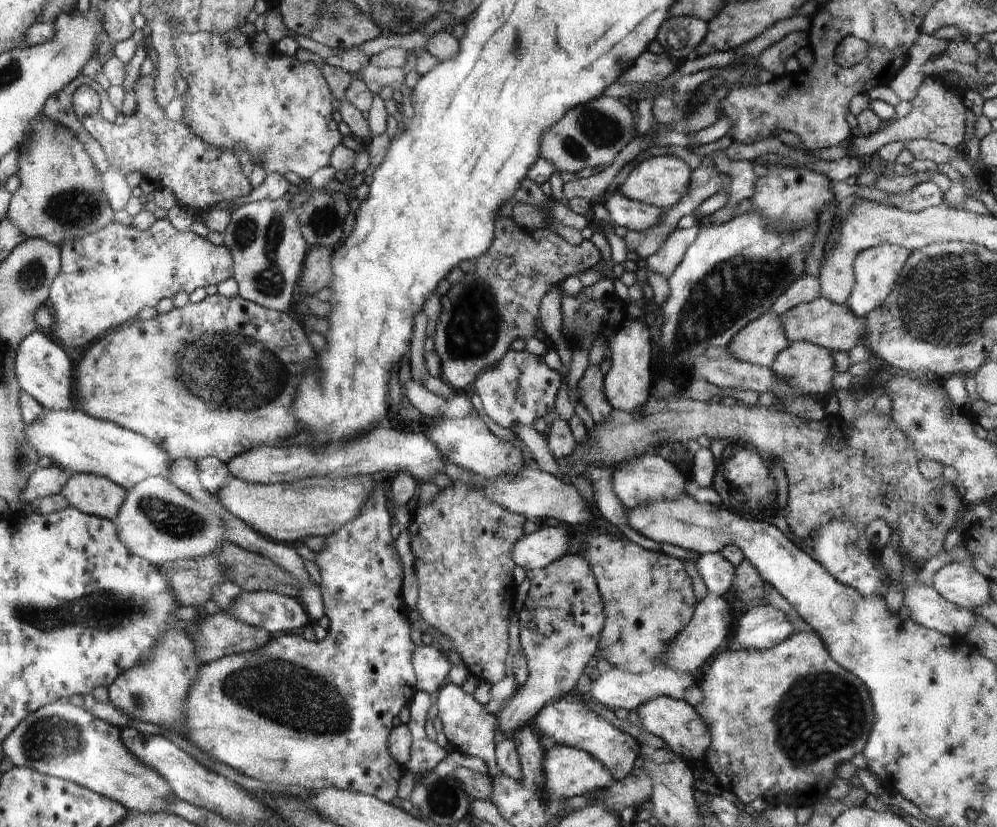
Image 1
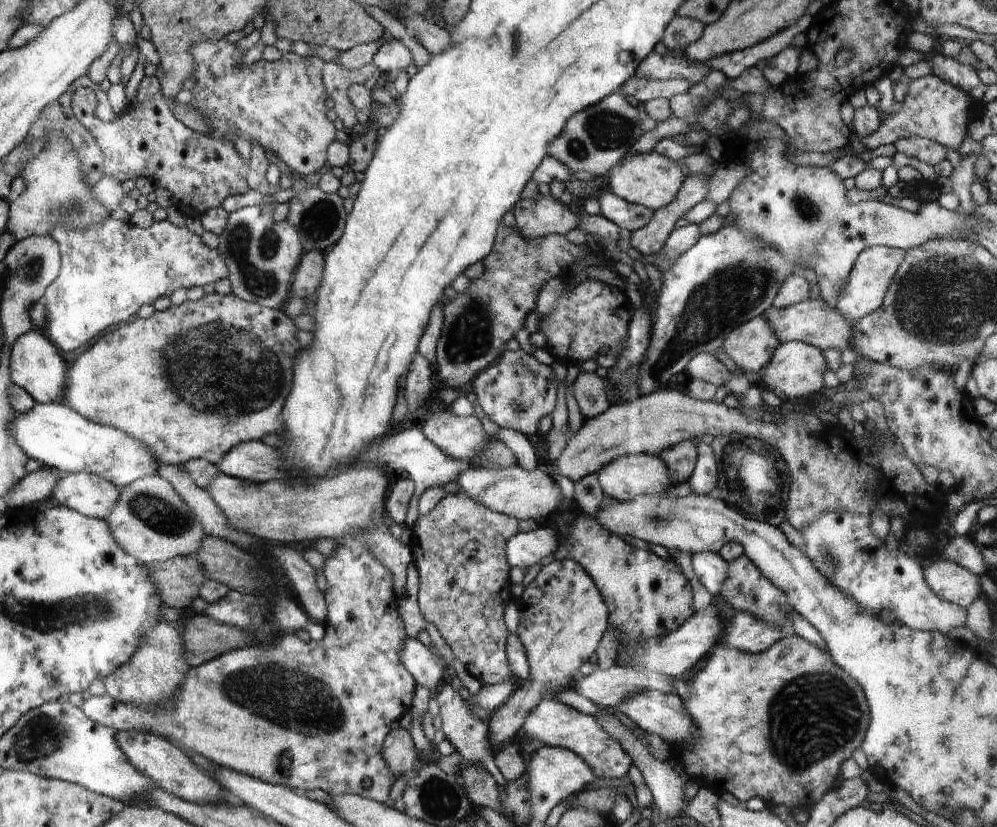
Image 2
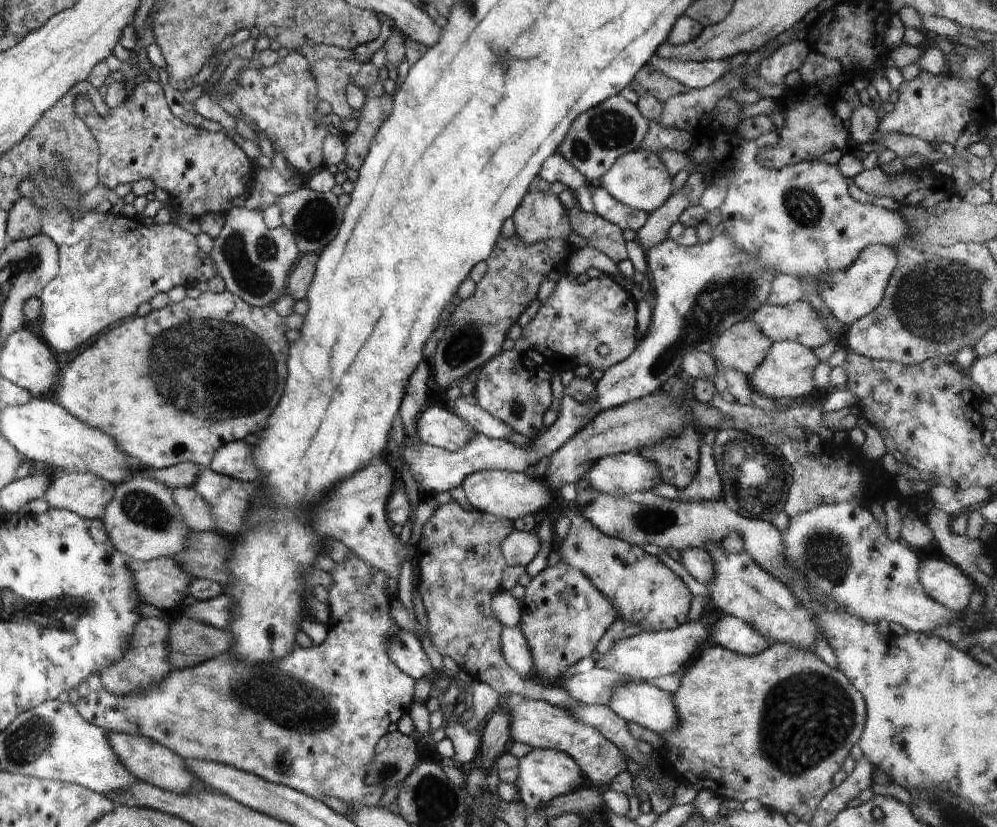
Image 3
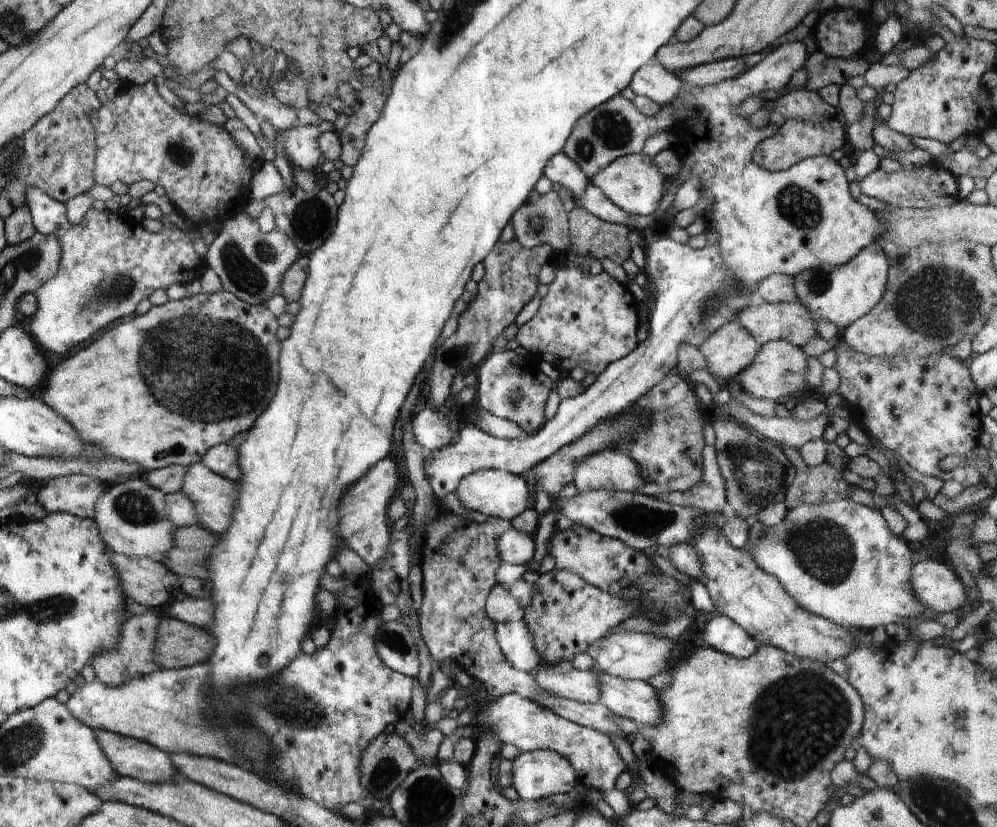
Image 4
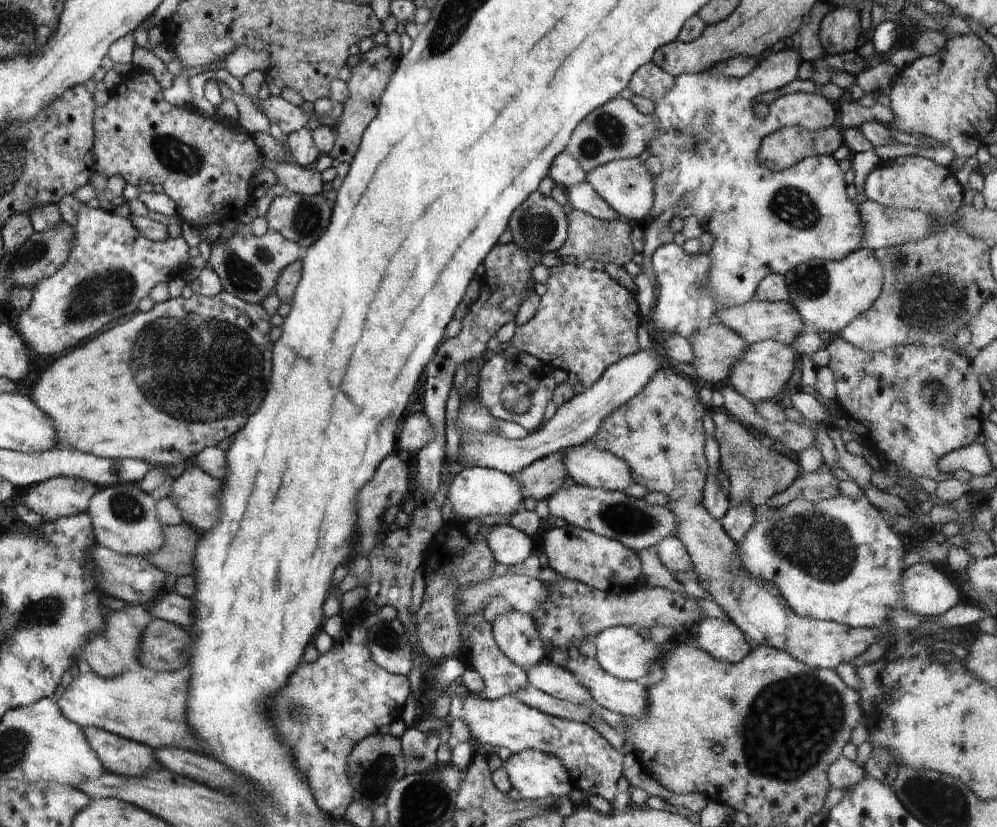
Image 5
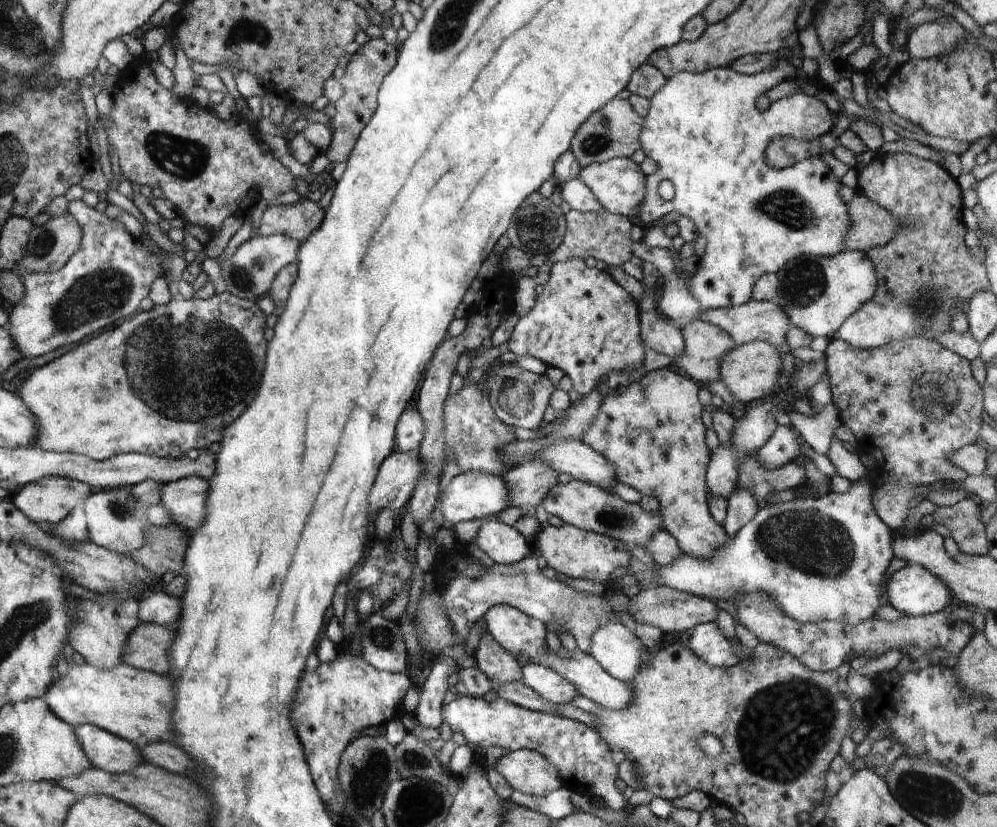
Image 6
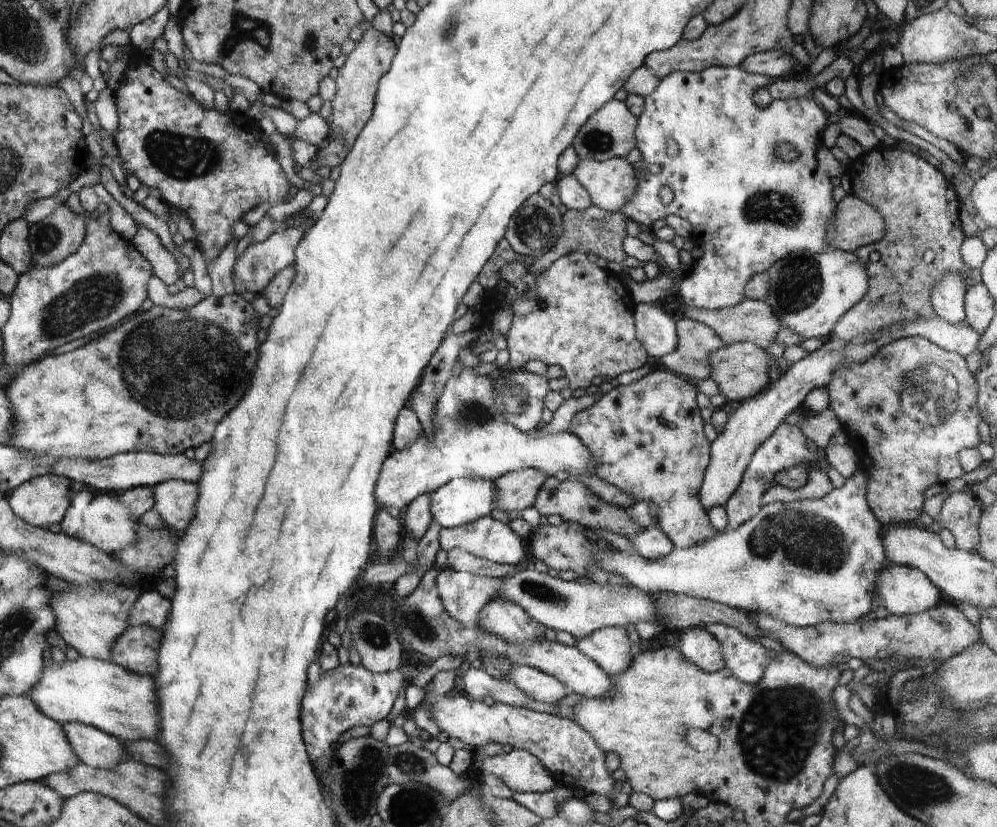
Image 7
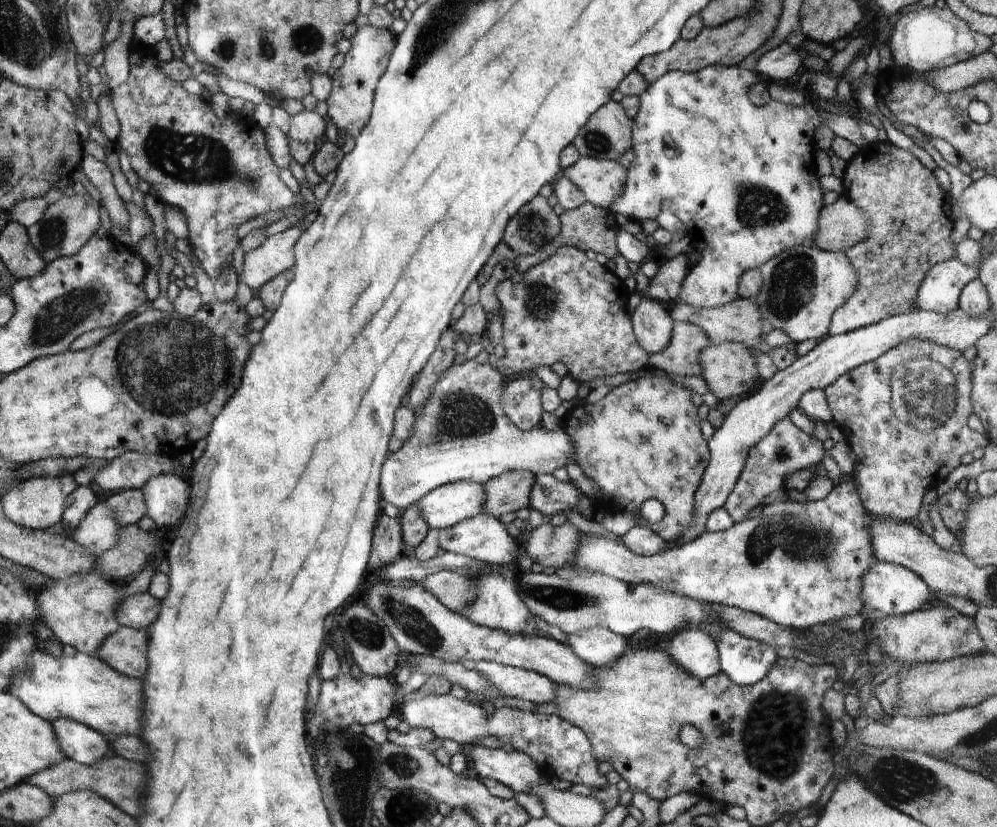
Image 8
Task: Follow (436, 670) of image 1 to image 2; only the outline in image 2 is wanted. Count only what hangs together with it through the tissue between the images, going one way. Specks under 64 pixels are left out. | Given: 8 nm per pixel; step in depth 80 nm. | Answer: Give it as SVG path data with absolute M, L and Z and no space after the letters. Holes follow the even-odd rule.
M406 636L406 642L400 654L402 666L409 670L418 684L430 688L432 692L435 691L444 676L444 666L440 664L437 652L431 651L416 638Z

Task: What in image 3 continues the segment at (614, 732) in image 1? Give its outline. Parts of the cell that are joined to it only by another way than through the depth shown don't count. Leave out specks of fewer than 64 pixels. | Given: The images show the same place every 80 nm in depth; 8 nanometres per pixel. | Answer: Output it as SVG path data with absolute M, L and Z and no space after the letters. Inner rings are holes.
M504 695L502 700L502 708L511 714L512 742L569 754L585 774L588 783L608 784L616 775L627 770L624 752L604 738L599 730L578 720L570 711L546 701L530 700L519 695Z

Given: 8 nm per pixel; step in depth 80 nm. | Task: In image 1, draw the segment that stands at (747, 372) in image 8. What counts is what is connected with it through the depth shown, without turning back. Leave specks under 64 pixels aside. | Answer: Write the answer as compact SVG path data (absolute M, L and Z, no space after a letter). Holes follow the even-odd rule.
M794 341L781 350L770 368L783 381L809 395L833 389L835 370L832 352L808 341Z

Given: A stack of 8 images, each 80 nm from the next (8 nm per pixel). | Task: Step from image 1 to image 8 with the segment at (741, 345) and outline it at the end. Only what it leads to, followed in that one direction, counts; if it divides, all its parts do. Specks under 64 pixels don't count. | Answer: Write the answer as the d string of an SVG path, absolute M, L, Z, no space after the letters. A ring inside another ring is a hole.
M675 322L670 344L662 352L648 354L648 363L672 375L700 377L702 349L712 345L705 330L687 322Z

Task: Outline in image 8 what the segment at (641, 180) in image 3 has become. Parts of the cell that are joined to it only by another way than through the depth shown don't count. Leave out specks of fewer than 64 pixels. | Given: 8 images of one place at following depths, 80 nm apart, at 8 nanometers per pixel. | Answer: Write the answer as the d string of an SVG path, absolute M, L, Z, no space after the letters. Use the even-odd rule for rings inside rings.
M580 157L576 164L561 170L559 176L568 178L584 198L594 206L610 209L624 192L626 168L620 161Z

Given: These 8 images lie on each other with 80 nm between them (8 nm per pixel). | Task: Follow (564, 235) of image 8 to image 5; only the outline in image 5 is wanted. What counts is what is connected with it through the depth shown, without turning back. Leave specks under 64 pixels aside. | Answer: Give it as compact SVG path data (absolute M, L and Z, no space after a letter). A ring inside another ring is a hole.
M573 209L567 214L567 219L569 222L567 237L565 243L558 250L558 256L562 262L582 265L585 260L594 260L594 262L599 260L604 265L614 263L624 267L626 262L632 260L636 254L630 240L632 223L621 218L611 221L596 219L591 214L578 209Z

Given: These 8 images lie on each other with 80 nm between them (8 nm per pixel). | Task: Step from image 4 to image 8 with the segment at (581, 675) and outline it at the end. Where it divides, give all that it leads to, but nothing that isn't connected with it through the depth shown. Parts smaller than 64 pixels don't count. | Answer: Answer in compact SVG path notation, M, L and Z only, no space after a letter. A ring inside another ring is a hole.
M478 660L475 662L474 670L490 679L502 696L522 698L528 702L542 704L554 701L557 695L557 684L554 681L522 667Z

